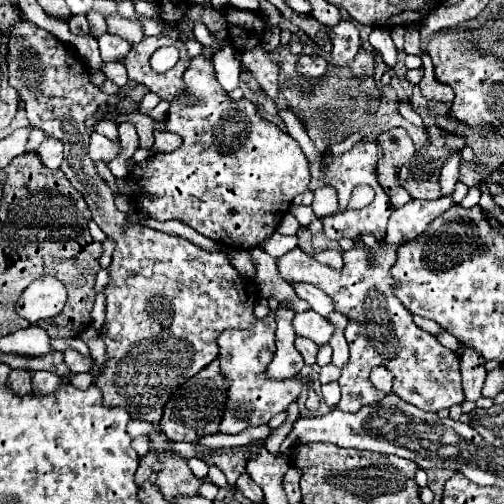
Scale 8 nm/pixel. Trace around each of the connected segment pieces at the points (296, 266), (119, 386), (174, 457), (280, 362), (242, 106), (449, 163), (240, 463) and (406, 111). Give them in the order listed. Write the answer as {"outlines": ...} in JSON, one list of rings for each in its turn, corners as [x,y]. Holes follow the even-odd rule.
{"outlines":[[[[384,240],[366,248],[352,246],[350,250],[342,252],[342,270],[316,262],[300,248],[290,250],[282,258],[278,258],[278,270],[284,280],[308,282],[318,286],[332,298],[334,310],[348,318],[344,336],[348,340],[350,358],[348,364],[342,368],[342,376],[338,378],[338,384],[342,388],[342,400],[338,402],[338,408],[344,412],[358,412],[362,406],[374,404],[384,398],[384,392],[376,390],[370,382],[372,368],[380,364],[386,366],[394,376],[392,392],[398,394],[402,400],[418,406],[420,410],[438,412],[440,408],[452,408],[454,404],[464,402],[458,356],[444,348],[434,336],[420,330],[414,324],[412,314],[394,296],[396,280],[392,280],[390,268],[396,262],[396,250],[396,246],[390,246]]],[[[28,20],[14,24],[12,38],[8,46],[8,66],[10,66],[10,84],[18,90],[24,100],[24,110],[34,128],[44,130],[48,136],[56,136],[64,144],[64,160],[60,170],[72,182],[78,192],[82,192],[92,220],[102,228],[106,238],[110,238],[116,248],[112,254],[112,264],[108,268],[110,282],[104,290],[106,294],[106,322],[102,328],[102,338],[108,348],[106,370],[94,380],[104,392],[104,400],[108,406],[124,408],[130,418],[146,420],[158,424],[162,418],[162,408],[170,394],[184,384],[188,378],[198,374],[204,366],[208,366],[218,356],[216,338],[228,328],[248,328],[256,322],[252,308],[258,300],[258,290],[252,280],[238,274],[238,270],[228,262],[228,256],[222,252],[206,252],[196,244],[188,242],[180,236],[170,236],[140,224],[130,224],[126,214],[120,212],[114,204],[116,194],[102,180],[96,170],[96,164],[88,156],[90,132],[84,126],[84,120],[92,116],[100,104],[106,102],[106,94],[100,92],[90,82],[90,72],[84,66],[80,54],[68,46],[60,44],[50,32],[40,30]]],[[[150,434],[148,438],[150,438],[150,450],[158,452],[158,458],[162,462],[162,470],[156,480],[156,486],[162,492],[162,496],[168,502],[172,502],[172,498],[176,496],[194,496],[202,480],[194,478],[186,460],[170,448],[170,440],[166,436]]],[[[280,302],[278,310],[276,310],[276,338],[278,338],[278,350],[274,360],[268,366],[268,374],[276,380],[284,380],[284,378],[292,378],[296,374],[300,374],[304,360],[300,356],[300,352],[294,348],[294,330],[292,330],[292,318],[294,312],[290,306],[286,306],[284,302]]],[[[204,48],[204,54],[192,58],[190,68],[184,74],[188,94],[172,100],[170,114],[166,120],[168,132],[182,136],[178,150],[170,154],[152,154],[148,160],[136,164],[128,174],[132,188],[132,206],[136,212],[156,218],[160,222],[180,220],[192,226],[202,236],[220,242],[234,250],[248,250],[260,246],[268,236],[276,232],[280,220],[288,214],[292,200],[308,188],[310,172],[306,156],[300,144],[276,124],[264,120],[258,108],[250,100],[232,102],[214,78],[212,52]],[[186,100],[198,100],[196,106],[184,106]]],[[[454,152],[446,158],[446,164],[444,164],[442,174],[440,174],[442,196],[450,196],[454,192],[454,186],[458,182],[458,166],[460,166],[460,154]]],[[[266,440],[252,442],[248,446],[236,446],[236,448],[218,448],[218,450],[208,450],[208,452],[196,452],[194,456],[204,460],[208,466],[216,466],[224,472],[226,480],[230,486],[236,484],[238,476],[244,472],[246,462],[250,460],[250,450],[258,450],[266,446]]],[[[398,100],[398,114],[416,126],[422,126],[422,118],[404,100]]]]}

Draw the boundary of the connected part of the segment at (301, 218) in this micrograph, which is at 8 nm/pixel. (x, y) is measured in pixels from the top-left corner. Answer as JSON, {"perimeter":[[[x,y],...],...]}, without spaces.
{"perimeter":[[[292,206],[294,214],[298,216],[298,222],[304,226],[304,224],[312,224],[316,220],[316,214],[310,206]]]}

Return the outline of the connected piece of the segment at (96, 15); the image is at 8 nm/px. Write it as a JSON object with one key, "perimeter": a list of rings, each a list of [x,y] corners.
{"perimeter":[[[90,10],[90,12],[88,12],[88,22],[90,22],[90,34],[92,34],[94,38],[106,34],[106,18],[104,18],[102,12]]]}

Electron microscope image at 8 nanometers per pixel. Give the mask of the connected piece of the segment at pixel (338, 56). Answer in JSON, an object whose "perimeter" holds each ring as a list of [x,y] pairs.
{"perimeter":[[[342,20],[338,26],[330,28],[332,38],[332,64],[340,70],[358,52],[358,28],[352,22]]]}

